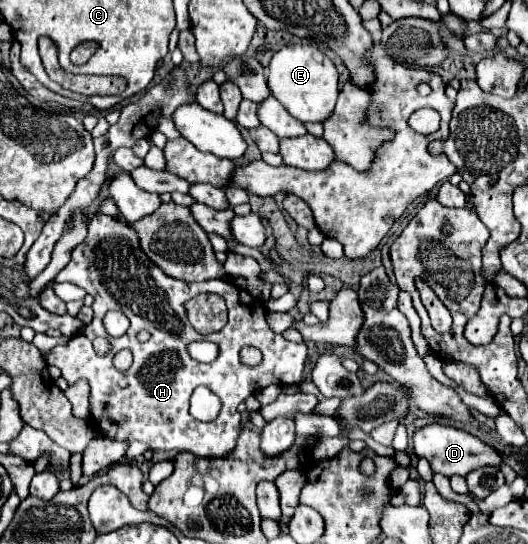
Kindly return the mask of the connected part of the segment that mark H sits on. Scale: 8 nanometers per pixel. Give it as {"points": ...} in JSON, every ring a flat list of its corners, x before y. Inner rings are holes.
{"points":[[98,213,88,229,90,235,90,243,80,243,74,251,72,251,72,259,70,263,58,273,56,281,68,281,74,285,80,285,82,289,86,289,86,293,90,293,94,297,92,309,94,309,94,317,92,321,84,327,84,333,74,335,68,343,58,345,50,351,50,355,46,357,48,365,56,365,62,371,62,377,68,381,68,385,74,385,74,381,78,381,80,377,86,377,90,383,90,419,92,425,96,427,96,431,112,441,142,441,148,447,152,447,152,451,190,451,198,457,210,457,210,455,224,455,228,451,234,449,236,445,236,437,240,433,240,413,236,411,238,403,246,401,250,395,256,395,258,391,262,391,264,387,276,383,278,387,286,387,286,385,298,385,302,381,302,373,304,373,304,365,306,365,306,357,308,357,308,349,304,343,292,343,286,341,284,337,276,335,266,321,266,307,254,299,246,289,244,289,244,297,240,295,240,289,228,281,222,279,212,279,212,281,204,281,204,283,196,283,196,285,188,285,184,281,176,281,172,277,168,277,166,273,162,273,160,269,156,269,156,265,152,265,152,261,148,261,148,257,144,257,138,237,136,233,132,233,132,229,122,223,116,221,108,215],[198,293,216,293,226,301,228,307,228,323,224,325,222,331,218,333,210,333,210,335,200,335,192,329,188,317,186,317,186,309,184,303,190,301,192,297,196,297],[110,309,120,309,124,311,124,315,130,319,130,329,126,335,112,339,102,325,102,317,106,315,106,311],[172,317,178,321,176,323,176,331,172,327],[138,331,148,331,150,339,146,343,140,343,136,339],[96,337,108,337,112,349,106,355,98,355,92,347,92,341],[200,339,208,339,220,345,220,355,214,363,198,363,188,355,188,343,192,341,200,341],[252,345,262,353,262,361,260,365,248,367,242,365,240,361,240,349],[120,349,130,349,134,355,134,361,130,365,130,369,126,371,118,371,112,365,112,357,120,351],[196,385,206,385,210,387,220,399,222,399,222,411,218,415,216,421,212,423,200,423,196,421,188,407,190,407,190,395,196,389]]}

